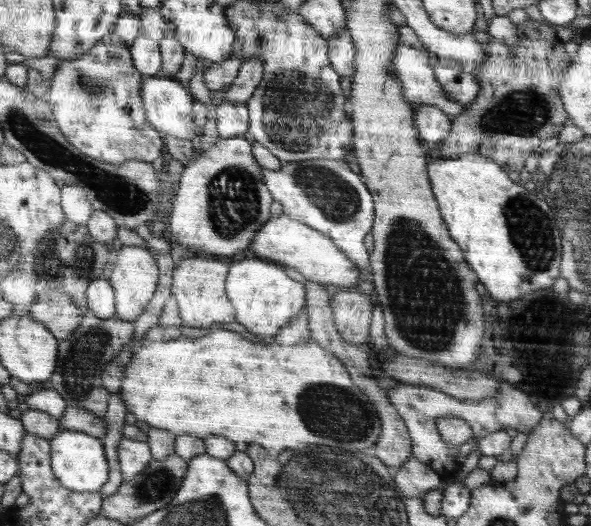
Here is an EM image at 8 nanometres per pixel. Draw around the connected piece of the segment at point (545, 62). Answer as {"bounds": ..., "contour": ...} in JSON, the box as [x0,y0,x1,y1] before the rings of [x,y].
{"bounds":[435,19,572,181],"contour":[[[529,19],[517,25],[517,49],[503,43],[493,37],[488,44],[484,45],[485,59],[483,59],[480,70],[473,72],[481,85],[481,92],[465,107],[463,113],[459,113],[453,119],[453,127],[450,135],[436,147],[441,147],[441,153],[435,151],[435,156],[443,158],[456,158],[467,151],[477,151],[479,155],[491,158],[498,162],[510,177],[515,181],[522,181],[523,169],[527,169],[527,161],[536,157],[536,149],[540,152],[551,137],[559,137],[563,126],[569,119],[566,103],[561,101],[561,80],[566,79],[567,68],[571,67],[572,59],[567,55],[563,36],[559,36],[559,29],[554,25],[540,23]]]}

